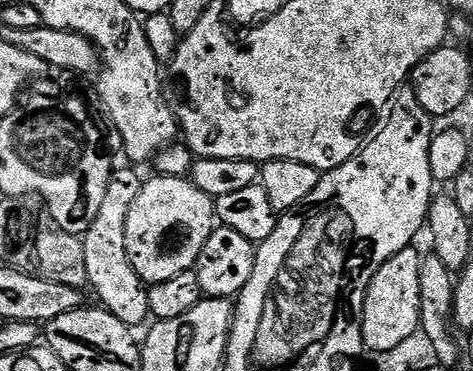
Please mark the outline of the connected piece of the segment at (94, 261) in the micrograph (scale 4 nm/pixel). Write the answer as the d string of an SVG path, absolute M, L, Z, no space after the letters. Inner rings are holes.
M117 166L113 170L106 197L102 200L102 209L98 209L94 225L90 225L90 229L82 238L86 249L88 287L100 298L99 306L118 317L118 321L122 321L128 327L139 329L149 322L150 301L148 287L138 277L138 273L134 273L134 265L130 265L130 257L126 253L126 213L128 207L134 205L140 190L144 188L145 180L140 179L138 172L131 171L136 169L128 167Z

